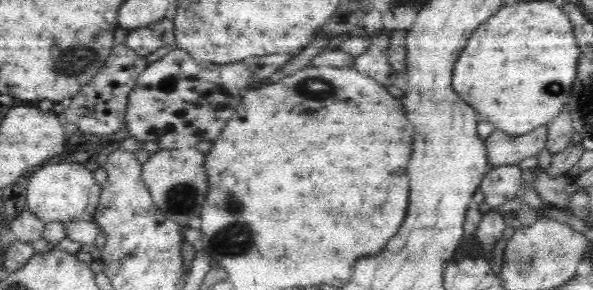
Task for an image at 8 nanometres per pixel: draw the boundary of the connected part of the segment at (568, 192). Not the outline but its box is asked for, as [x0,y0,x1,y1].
[533,166,577,210]

